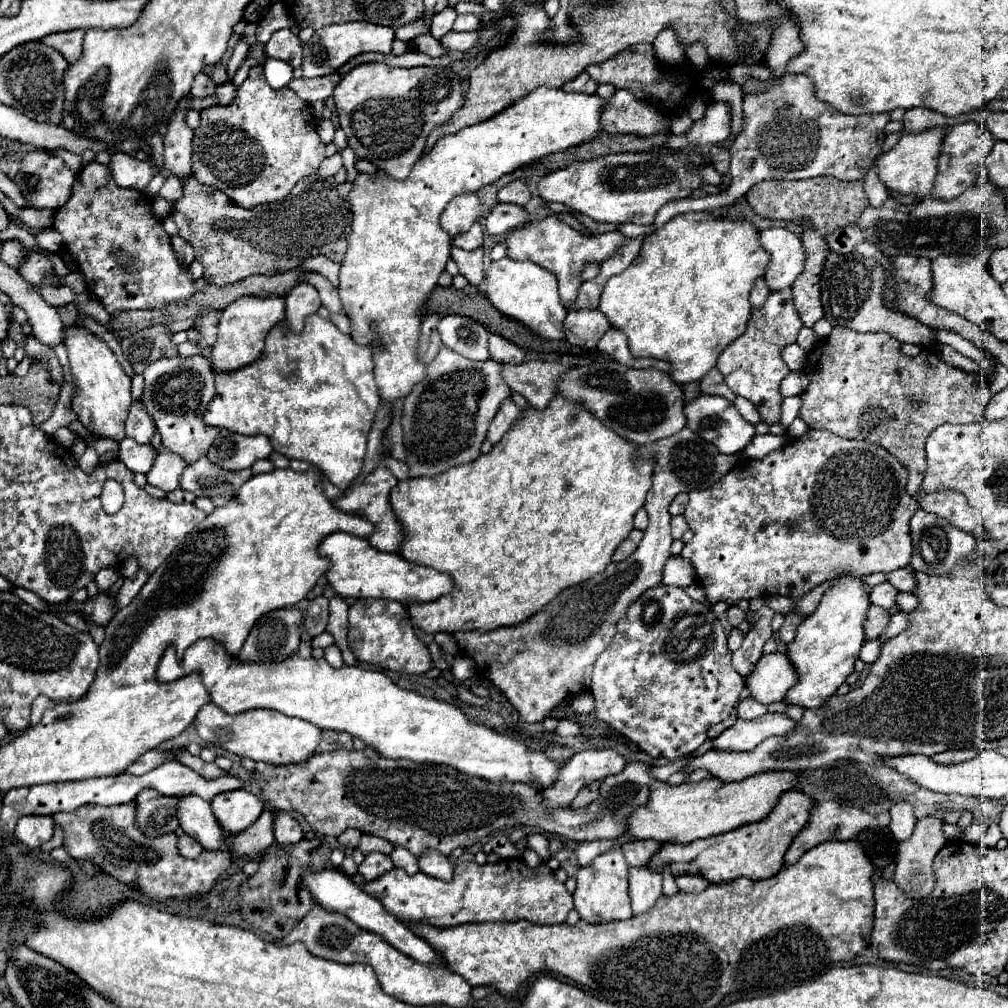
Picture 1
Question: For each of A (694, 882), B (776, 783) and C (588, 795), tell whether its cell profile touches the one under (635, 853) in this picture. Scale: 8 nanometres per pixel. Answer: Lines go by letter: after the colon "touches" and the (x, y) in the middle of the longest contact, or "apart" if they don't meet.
A: apart
B: touches (646, 839)
C: apart

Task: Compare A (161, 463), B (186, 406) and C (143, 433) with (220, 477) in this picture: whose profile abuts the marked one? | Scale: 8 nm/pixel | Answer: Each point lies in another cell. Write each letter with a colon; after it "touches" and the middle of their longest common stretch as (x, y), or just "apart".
A: touches (181, 476)
B: touches (196, 459)
C: apart

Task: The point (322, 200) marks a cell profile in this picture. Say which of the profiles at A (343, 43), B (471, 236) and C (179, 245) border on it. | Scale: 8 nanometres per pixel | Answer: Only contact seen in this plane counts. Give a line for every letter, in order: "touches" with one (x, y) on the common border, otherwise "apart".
A: apart
B: apart
C: touches (187, 243)

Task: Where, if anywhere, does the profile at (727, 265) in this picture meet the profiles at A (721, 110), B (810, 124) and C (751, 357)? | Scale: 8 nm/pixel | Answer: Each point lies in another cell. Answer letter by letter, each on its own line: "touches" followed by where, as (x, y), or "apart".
A: apart
B: touches (682, 213)
C: touches (734, 339)

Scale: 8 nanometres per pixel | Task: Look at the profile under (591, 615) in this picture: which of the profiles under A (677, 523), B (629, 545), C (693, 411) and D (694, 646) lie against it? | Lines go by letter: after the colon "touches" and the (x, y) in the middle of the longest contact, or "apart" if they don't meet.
A: touches (670, 528)
B: touches (633, 552)
C: touches (709, 442)
D: touches (616, 631)

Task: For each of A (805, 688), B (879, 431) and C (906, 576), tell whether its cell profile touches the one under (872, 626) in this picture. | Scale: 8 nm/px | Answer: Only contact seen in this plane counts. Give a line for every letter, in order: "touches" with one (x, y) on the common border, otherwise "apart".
A: touches (865, 622)
B: apart
C: apart

